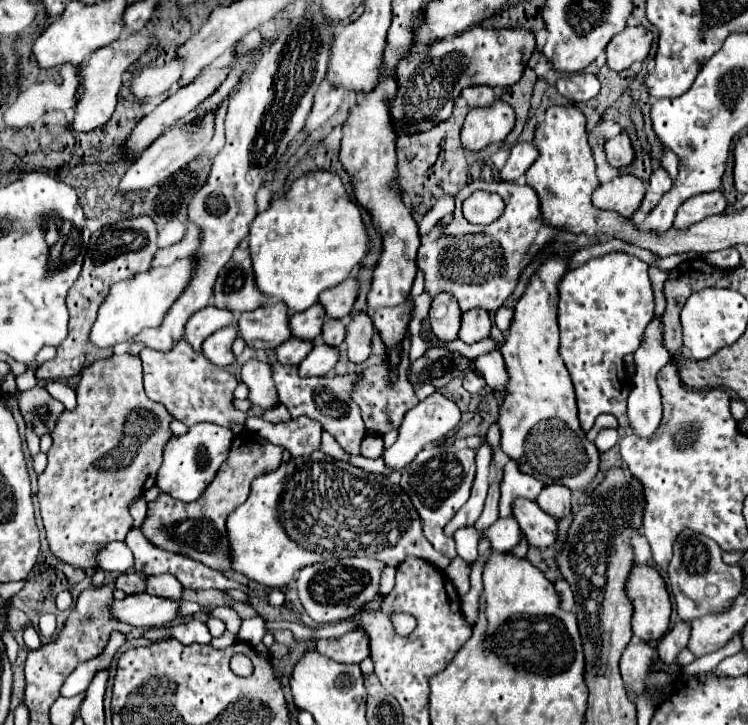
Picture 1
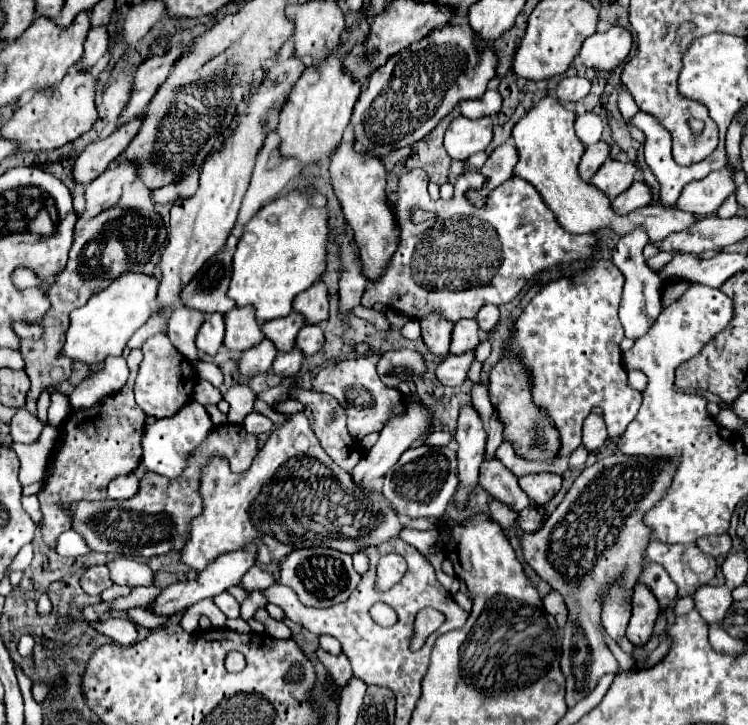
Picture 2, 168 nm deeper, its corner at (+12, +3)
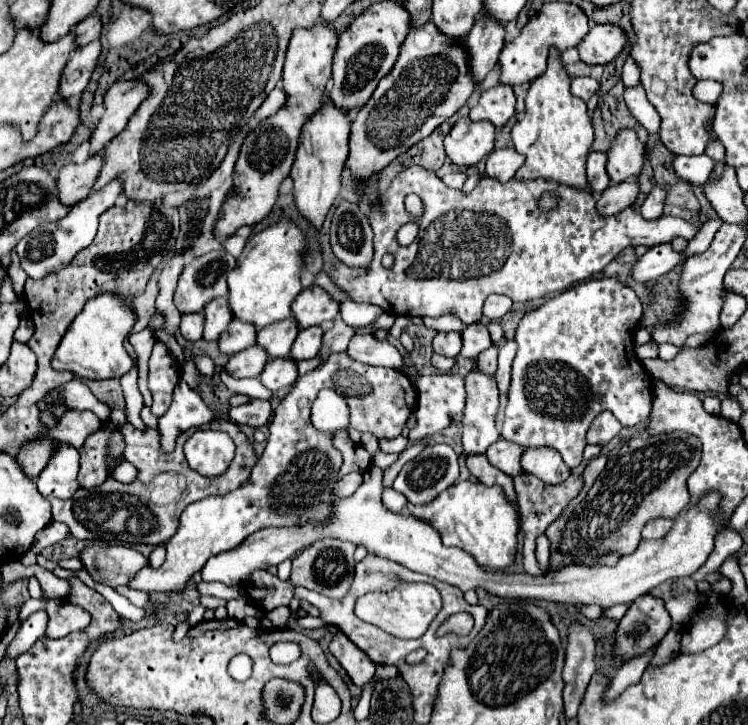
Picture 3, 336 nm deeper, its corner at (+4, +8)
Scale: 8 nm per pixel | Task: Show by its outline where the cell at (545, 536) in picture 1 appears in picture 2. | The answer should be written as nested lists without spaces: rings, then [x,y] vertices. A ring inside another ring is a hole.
[[[496,457],[482,461],[482,465],[480,465],[480,485],[494,499],[510,505],[514,511],[522,511],[522,507],[530,505],[530,499],[520,489],[516,475],[512,475],[512,471],[506,471],[506,467]]]

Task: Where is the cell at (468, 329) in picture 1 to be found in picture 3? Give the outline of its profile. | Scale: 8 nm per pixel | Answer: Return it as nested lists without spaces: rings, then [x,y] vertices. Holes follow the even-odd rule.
[[[472,324],[466,326],[462,330],[462,356],[466,358],[476,358],[480,352],[484,352],[486,348],[490,348],[490,336],[488,336],[488,328],[484,324]]]

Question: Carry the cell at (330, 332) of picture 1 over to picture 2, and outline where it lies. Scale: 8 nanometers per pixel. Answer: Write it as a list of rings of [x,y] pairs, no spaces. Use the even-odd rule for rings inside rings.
[[[304,325],[300,329],[300,335],[296,337],[296,347],[308,357],[308,355],[314,355],[322,349],[322,343],[324,343],[324,333],[318,325]]]

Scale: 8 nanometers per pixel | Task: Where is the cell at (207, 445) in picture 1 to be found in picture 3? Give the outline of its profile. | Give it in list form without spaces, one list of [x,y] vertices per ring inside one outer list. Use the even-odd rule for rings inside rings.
[[[180,382],[180,386],[174,390],[174,400],[168,412],[160,418],[158,430],[160,430],[160,448],[164,454],[174,452],[176,438],[186,432],[188,428],[202,426],[214,420],[214,412],[208,408],[208,404],[188,388],[188,384]]]

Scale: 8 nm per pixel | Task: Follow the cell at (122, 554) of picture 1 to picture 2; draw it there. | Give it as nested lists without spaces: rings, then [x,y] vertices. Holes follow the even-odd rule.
[[[72,529],[66,531],[64,535],[60,535],[60,539],[56,541],[56,553],[62,557],[78,557],[78,555],[86,555],[90,549],[86,547],[84,539],[74,533]]]

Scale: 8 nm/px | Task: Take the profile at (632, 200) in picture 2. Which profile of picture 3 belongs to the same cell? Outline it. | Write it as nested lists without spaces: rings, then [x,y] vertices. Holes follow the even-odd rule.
[[[620,182],[620,184],[614,184],[610,188],[606,188],[598,202],[596,202],[596,208],[600,210],[600,214],[616,214],[616,212],[622,212],[630,206],[634,206],[634,202],[638,200],[638,194],[640,194],[640,186],[638,182]]]

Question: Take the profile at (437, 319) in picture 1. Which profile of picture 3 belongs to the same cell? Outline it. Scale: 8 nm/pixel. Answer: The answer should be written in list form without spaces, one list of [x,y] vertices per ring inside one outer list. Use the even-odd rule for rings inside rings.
[[[438,332],[434,336],[432,348],[436,354],[456,358],[460,354],[460,348],[462,348],[462,334],[460,332]]]

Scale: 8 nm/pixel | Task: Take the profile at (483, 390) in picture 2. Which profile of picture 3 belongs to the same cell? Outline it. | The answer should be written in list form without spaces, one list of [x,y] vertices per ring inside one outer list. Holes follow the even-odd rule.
[[[494,344],[476,358],[480,372],[488,374],[488,376],[492,376],[496,372],[496,360],[498,360],[498,346],[494,346]]]

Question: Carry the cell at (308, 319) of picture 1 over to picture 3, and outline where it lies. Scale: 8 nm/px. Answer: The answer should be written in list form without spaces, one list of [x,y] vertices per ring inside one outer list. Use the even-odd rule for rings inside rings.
[[[284,318],[272,326],[258,330],[258,344],[266,348],[270,358],[290,356],[290,348],[298,336],[298,322],[294,318]]]

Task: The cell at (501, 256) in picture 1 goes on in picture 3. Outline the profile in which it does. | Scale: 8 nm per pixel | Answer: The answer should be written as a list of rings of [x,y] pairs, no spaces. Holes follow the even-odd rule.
[[[410,166],[394,178],[392,186],[380,196],[380,206],[370,212],[370,224],[374,230],[374,260],[370,268],[348,268],[342,262],[338,262],[332,270],[332,282],[338,288],[346,290],[354,302],[376,304],[392,316],[438,318],[444,314],[452,314],[464,326],[480,322],[482,304],[490,294],[504,294],[514,302],[536,300],[552,292],[562,292],[572,282],[580,282],[590,278],[592,274],[602,272],[608,266],[608,262],[612,262],[616,254],[626,246],[668,244],[678,236],[682,236],[684,240],[692,240],[700,230],[692,222],[676,216],[662,216],[656,222],[648,222],[640,218],[640,212],[632,208],[612,216],[602,216],[596,210],[596,200],[592,198],[592,194],[542,178],[526,182],[512,178],[510,182],[502,184],[494,182],[488,176],[482,176],[478,186],[464,196],[460,190],[446,188],[444,182],[424,166]],[[412,192],[424,200],[426,208],[424,216],[418,220],[414,220],[404,210],[404,198]],[[544,192],[556,194],[558,206],[554,210],[544,212],[538,208],[538,200]],[[406,222],[418,222],[420,230],[410,246],[400,246],[396,240],[396,232]],[[384,254],[394,256],[392,268],[382,266]]]

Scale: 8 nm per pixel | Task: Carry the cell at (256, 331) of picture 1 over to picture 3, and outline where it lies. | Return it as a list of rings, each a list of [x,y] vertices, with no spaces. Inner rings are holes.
[[[232,320],[228,330],[224,330],[224,334],[220,336],[218,340],[218,346],[220,346],[220,352],[224,354],[236,354],[244,348],[250,348],[256,344],[256,326],[252,326],[250,322],[244,322],[244,320]]]

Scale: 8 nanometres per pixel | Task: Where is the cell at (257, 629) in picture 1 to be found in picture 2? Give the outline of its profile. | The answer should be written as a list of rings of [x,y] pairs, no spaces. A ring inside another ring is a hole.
[[[252,591],[240,605],[240,617],[250,619],[258,611],[258,607],[266,607],[266,605],[268,605],[268,601],[264,599],[264,595],[260,595],[260,591]]]

